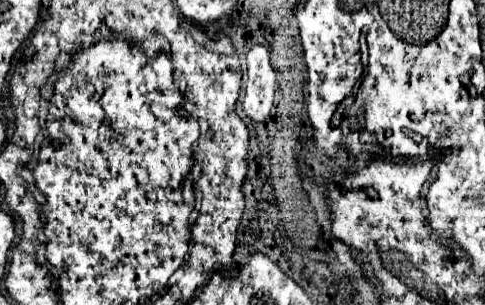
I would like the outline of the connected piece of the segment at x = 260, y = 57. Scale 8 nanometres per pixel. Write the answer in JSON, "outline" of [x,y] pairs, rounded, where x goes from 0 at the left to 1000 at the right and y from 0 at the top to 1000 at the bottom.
{"outline":[[[524,151],[511,170],[511,269],[503,367],[524,400],[544,400],[565,348],[565,282],[569,236],[557,216],[553,164],[544,151]]]}

